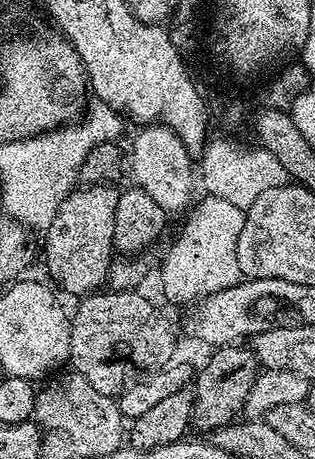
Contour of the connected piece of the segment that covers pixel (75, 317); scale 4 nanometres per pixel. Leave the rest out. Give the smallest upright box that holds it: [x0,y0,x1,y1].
[71,288,177,396]

